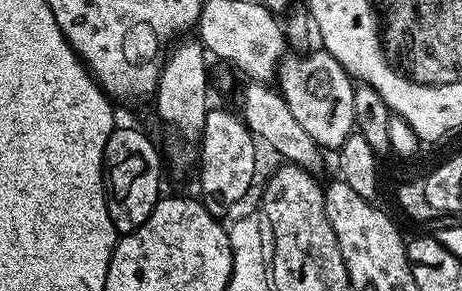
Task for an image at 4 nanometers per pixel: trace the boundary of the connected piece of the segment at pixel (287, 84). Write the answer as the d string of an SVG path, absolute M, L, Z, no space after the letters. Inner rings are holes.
M316 49L308 53L286 54L277 69L275 83L287 101L287 109L291 109L291 113L295 116L295 121L299 121L299 125L303 125L303 129L316 141L318 147L336 149L343 145L343 141L347 141L349 135L354 134L355 97L353 88L355 83L343 69L343 65L339 65L339 61L335 61L335 57L331 57L331 53L327 53L323 49Z

